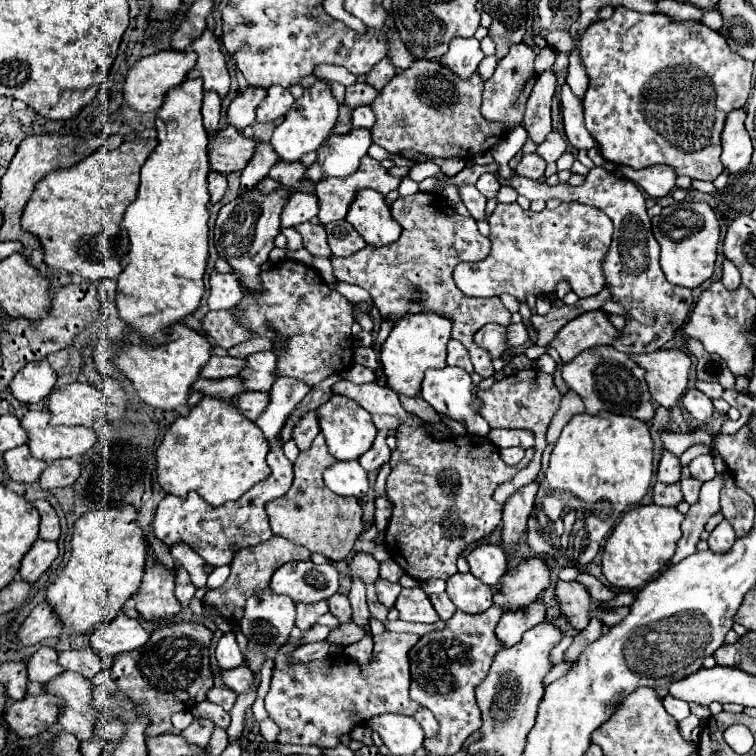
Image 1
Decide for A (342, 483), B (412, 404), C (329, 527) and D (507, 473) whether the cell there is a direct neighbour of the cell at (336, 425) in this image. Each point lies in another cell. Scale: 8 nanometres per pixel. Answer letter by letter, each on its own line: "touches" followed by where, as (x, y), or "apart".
A: touches (347, 460)
B: apart
C: touches (327, 447)
D: touches (354, 401)

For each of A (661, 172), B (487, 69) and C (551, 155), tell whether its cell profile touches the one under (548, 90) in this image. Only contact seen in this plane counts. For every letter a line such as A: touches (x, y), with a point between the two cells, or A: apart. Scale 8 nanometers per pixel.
A: apart
B: apart
C: touches (544, 138)

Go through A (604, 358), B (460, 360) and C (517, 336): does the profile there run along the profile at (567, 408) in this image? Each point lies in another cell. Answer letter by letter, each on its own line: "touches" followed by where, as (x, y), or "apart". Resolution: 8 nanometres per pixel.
A: touches (580, 397)
B: apart
C: apart

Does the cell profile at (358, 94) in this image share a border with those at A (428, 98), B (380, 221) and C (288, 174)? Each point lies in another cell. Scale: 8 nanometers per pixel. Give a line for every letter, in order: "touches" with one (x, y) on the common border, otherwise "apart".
A: touches (374, 98)
B: apart
C: apart

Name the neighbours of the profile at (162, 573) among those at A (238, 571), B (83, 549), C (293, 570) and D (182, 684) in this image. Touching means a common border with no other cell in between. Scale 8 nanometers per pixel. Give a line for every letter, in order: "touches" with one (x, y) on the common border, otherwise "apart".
A: apart
B: touches (140, 582)
C: apart
D: touches (163, 622)

